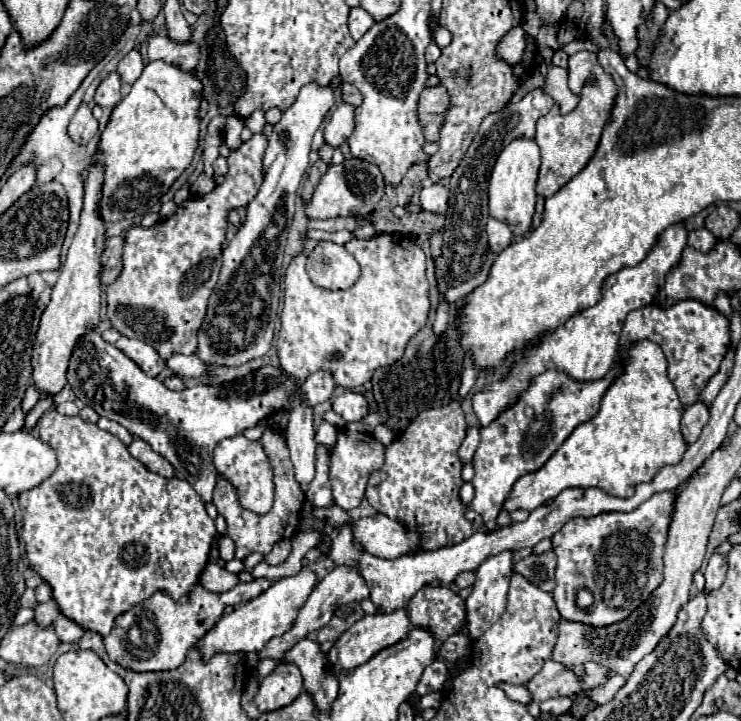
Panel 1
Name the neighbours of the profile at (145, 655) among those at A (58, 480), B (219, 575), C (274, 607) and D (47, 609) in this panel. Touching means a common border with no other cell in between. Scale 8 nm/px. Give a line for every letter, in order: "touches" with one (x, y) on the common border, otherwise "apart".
A: touches (145, 600)
B: touches (217, 592)
C: touches (256, 596)
D: apart

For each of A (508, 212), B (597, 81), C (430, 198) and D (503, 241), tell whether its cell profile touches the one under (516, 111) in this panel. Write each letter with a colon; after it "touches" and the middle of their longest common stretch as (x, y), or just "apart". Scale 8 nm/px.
A: touches (494, 164)
B: touches (540, 118)
C: touches (448, 200)
D: touches (487, 237)

